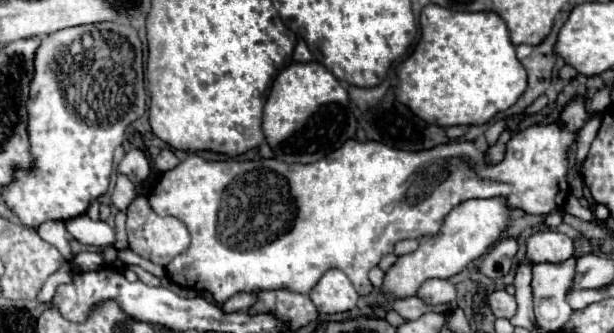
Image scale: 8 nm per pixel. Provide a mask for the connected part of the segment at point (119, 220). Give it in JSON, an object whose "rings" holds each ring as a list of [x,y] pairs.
{"rings":[[[119,212],[115,216],[115,242],[113,242],[113,248],[117,248],[117,250],[129,248],[127,232],[125,232],[125,212]]]}

